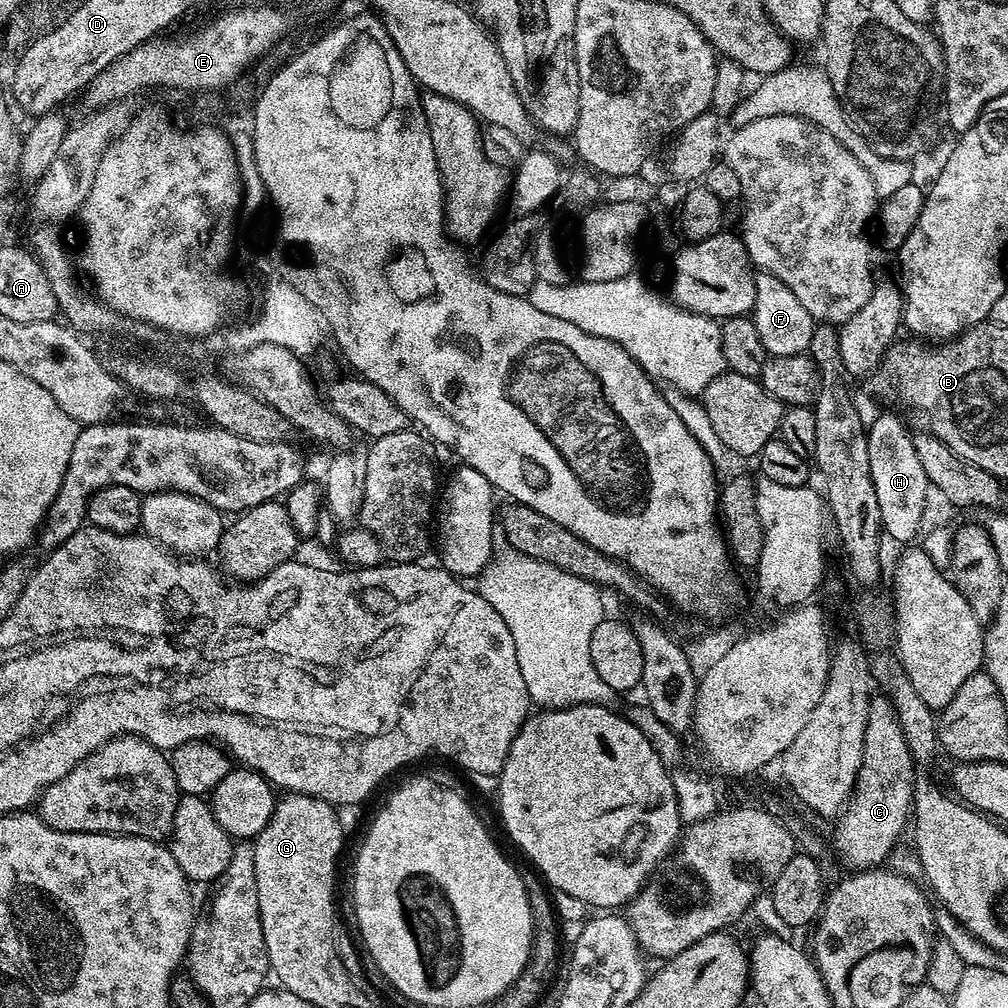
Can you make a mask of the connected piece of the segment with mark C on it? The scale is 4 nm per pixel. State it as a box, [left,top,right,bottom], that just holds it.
[831,695,918,870]

